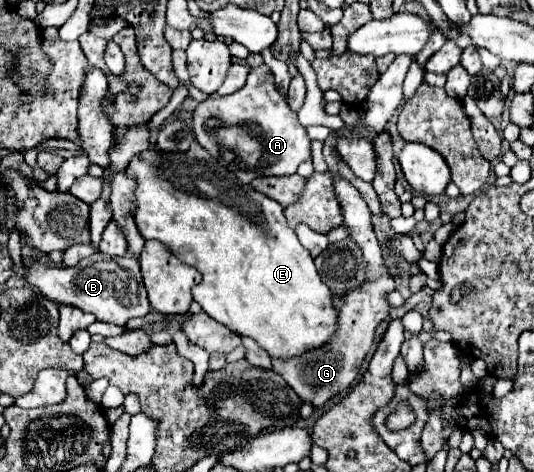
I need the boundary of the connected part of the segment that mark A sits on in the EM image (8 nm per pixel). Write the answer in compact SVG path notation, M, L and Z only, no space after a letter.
M267 64L251 68L245 86L235 94L213 94L201 102L193 112L193 132L197 142L209 150L217 162L235 172L245 184L261 176L295 174L301 162L313 160L311 140L299 124L297 114L289 110L285 96L277 90Z

